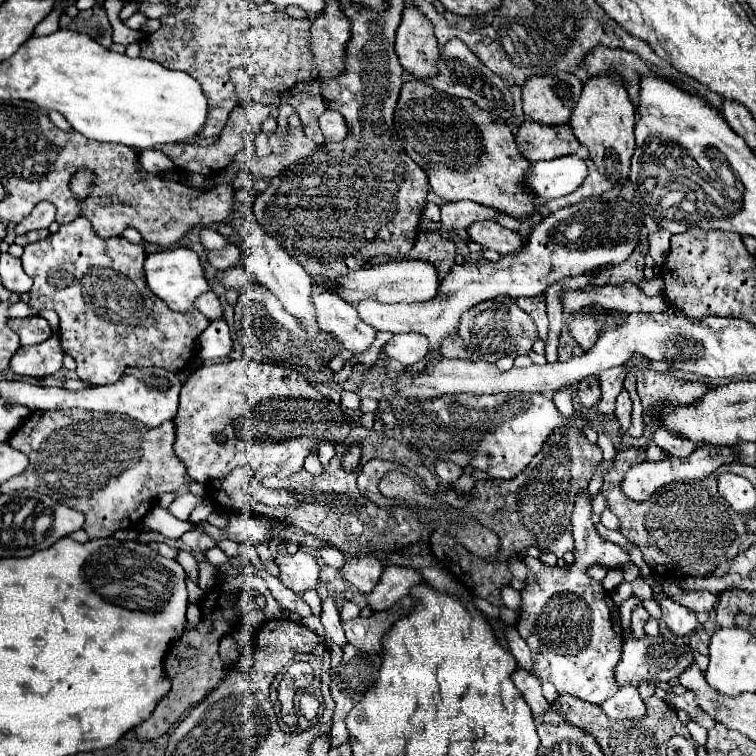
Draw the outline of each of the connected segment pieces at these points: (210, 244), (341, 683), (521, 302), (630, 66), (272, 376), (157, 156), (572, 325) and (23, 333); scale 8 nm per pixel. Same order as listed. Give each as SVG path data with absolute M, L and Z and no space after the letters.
M203 229L203 231L201 231L201 243L203 243L205 249L209 249L209 251L219 251L219 249L225 249L225 247L229 245L229 239L225 239L223 235L219 235L217 231Z
M351 643L343 645L343 659L341 663L333 669L331 675L331 695L335 699L335 715L333 715L333 731L331 731L331 745L343 745L349 739L349 731L345 725L345 717L351 711L351 707L361 701L361 697L367 693L367 689L377 681L379 677L379 669L383 663L383 655L381 653L365 653L361 649L357 649Z
M545 295L541 297L521 297L515 301L523 311L527 311L535 325L539 327L539 339L547 341L547 331L549 331L549 319L547 319L547 305L545 305Z
M597 47L593 49L593 53L589 53L589 57L585 59L585 69L587 75L599 75L603 71L615 69L623 75L625 87L629 89L631 101L635 103L635 107L639 109L639 89L641 89L641 77L643 75L657 75L657 71L653 69L653 65L649 65L645 59L641 59L637 53L627 51L627 49L609 49L609 47Z
M253 359L203 365L195 369L181 389L179 411L173 423L175 455L187 467L187 475L197 483L221 479L233 469L245 465L251 467L259 479L267 475L287 479L303 469L303 463L309 455L317 455L319 441L329 439L333 445L337 445L353 429L353 423L343 419L341 403L335 401L331 395L321 393L299 371L285 369L283 365L273 361L259 363Z
M145 150L139 155L139 160L143 165L143 168L147 170L147 172L152 173L155 172L154 167L162 168L162 163L160 162L172 162L168 157L166 157L162 152L151 152L151 151L158 151L158 150Z
M573 317L569 319L569 333L573 339L583 347L583 351L589 351L593 343L597 341L597 331L601 329L603 319L585 319L585 317Z
M39 315L23 317L23 319L9 319L9 327L19 335L21 345L37 345L51 337L49 323Z

